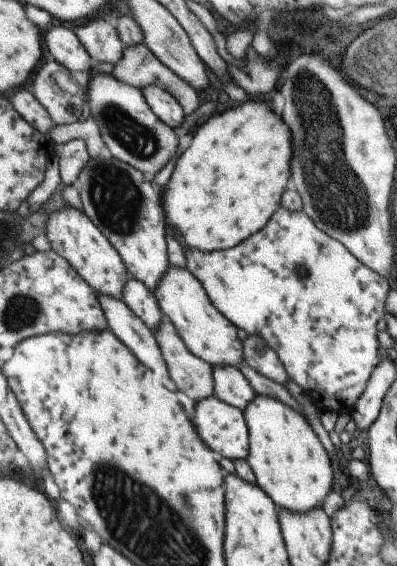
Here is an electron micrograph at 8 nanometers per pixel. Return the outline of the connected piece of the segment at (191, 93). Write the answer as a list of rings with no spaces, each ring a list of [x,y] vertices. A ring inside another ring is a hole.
[[[144,43],[126,47],[112,74],[140,90],[150,85],[161,86],[178,99],[186,114],[196,112],[202,104],[198,90],[172,72]]]

